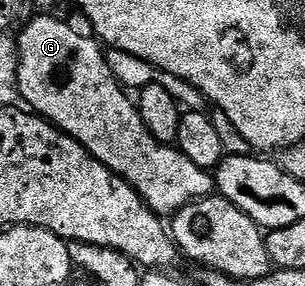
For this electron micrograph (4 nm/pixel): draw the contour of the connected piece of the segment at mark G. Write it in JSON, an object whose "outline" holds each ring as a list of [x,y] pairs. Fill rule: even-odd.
{"outline":[[[37,16],[22,30],[19,35],[18,88],[23,98],[34,106],[36,115],[48,120],[54,128],[60,128],[72,140],[78,140],[104,168],[110,168],[116,176],[124,178],[145,199],[146,206],[162,218],[172,217],[192,200],[214,195],[215,180],[206,169],[195,166],[195,162],[175,146],[161,144],[155,134],[147,130],[134,97],[129,97],[132,95],[112,73],[106,60],[106,49],[92,35],[89,36],[76,32],[71,25],[53,16]]]}

